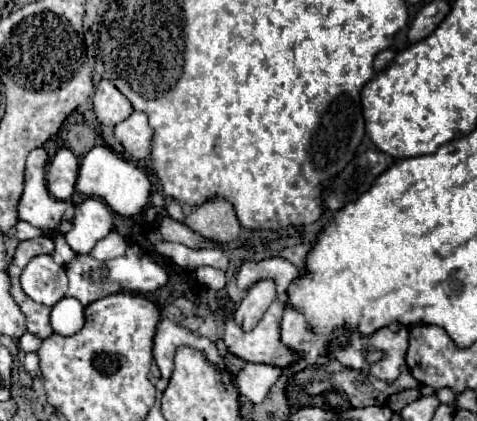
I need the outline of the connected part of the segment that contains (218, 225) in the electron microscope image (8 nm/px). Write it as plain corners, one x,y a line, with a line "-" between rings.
211,198
193,208
193,212
185,218
185,224
203,238
221,244
235,242
241,232
233,206
223,198

